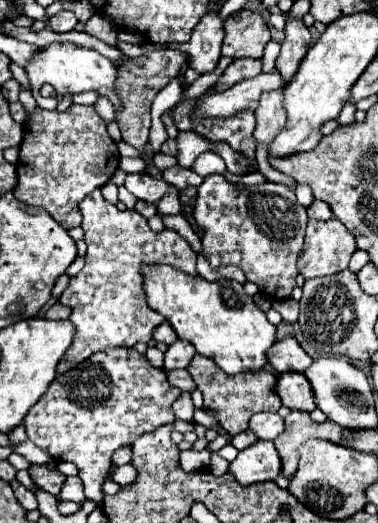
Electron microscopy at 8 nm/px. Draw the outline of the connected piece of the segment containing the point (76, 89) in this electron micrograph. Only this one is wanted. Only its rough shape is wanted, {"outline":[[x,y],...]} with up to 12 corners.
{"outline":[[53,42],[25,70],[33,96],[91,90],[123,108],[117,68],[95,50]]}

